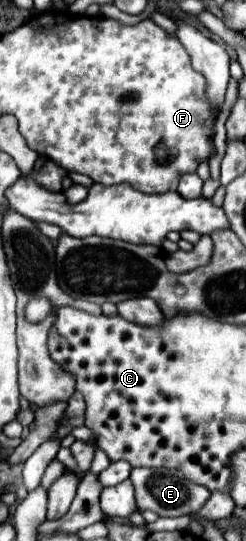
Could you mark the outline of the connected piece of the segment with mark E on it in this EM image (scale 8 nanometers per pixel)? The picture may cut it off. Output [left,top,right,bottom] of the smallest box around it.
[131,467,211,517]

